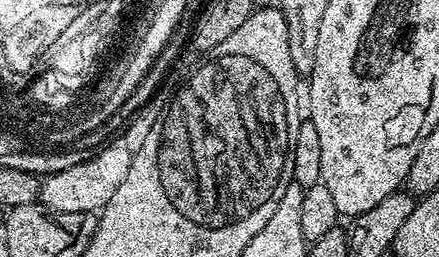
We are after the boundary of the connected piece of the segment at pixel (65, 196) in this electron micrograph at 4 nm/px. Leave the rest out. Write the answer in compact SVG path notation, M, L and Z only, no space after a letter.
M122 143L108 144L98 151L92 152L87 162L79 163L77 166L65 167L56 173L48 173L42 178L39 187L39 201L52 213L95 213L102 211L117 195L117 187L125 180L131 166L132 153Z

